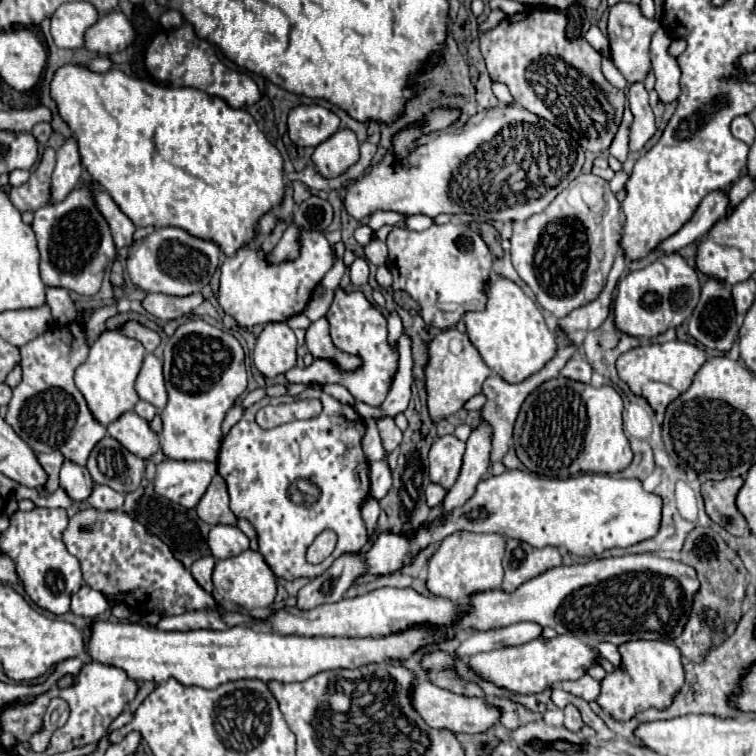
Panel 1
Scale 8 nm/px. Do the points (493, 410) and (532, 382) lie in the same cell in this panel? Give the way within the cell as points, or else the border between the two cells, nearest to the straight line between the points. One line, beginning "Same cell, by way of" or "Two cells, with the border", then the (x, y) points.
Same cell, by way of (514, 401)

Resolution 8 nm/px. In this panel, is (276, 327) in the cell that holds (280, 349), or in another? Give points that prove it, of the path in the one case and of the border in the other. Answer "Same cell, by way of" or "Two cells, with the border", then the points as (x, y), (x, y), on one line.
Same cell, by way of (276, 349)

